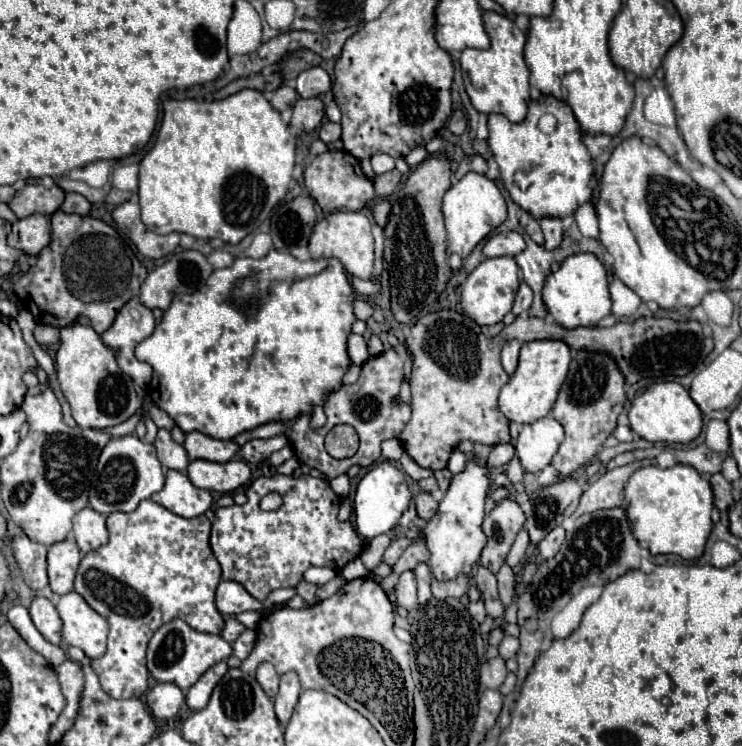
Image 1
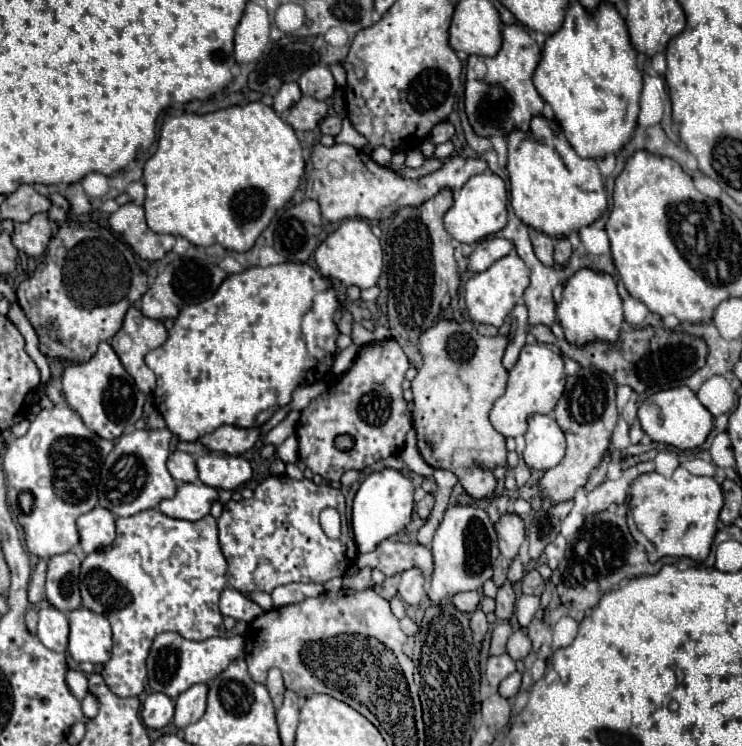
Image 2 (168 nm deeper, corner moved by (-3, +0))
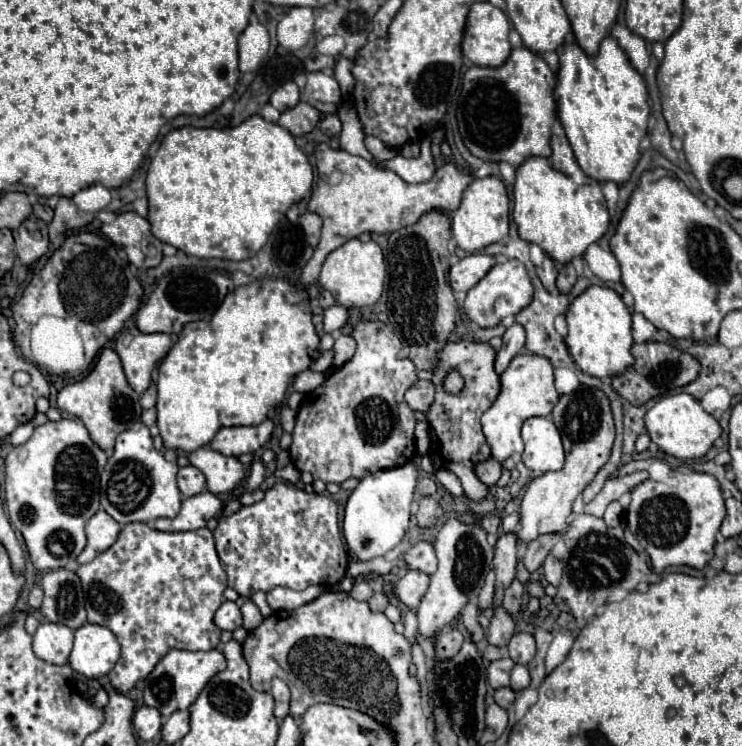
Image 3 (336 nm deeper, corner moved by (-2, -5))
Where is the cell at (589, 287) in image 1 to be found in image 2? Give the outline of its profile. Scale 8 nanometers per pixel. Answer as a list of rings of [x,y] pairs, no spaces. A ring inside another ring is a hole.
[[[582,268],[578,270],[564,286],[562,292],[562,302],[556,308],[558,312],[558,322],[564,328],[566,340],[576,346],[582,348],[588,342],[616,342],[622,330],[622,322],[624,322],[624,314],[622,314],[622,300],[616,292],[616,282],[610,274],[604,272],[596,272],[590,268]]]

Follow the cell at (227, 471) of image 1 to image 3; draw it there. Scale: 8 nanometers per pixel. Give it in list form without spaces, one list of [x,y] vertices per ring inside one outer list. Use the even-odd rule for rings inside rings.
[[[201,447],[187,453],[187,459],[205,475],[207,489],[211,493],[233,491],[245,479],[245,467],[237,461],[237,457],[225,457],[213,449]]]

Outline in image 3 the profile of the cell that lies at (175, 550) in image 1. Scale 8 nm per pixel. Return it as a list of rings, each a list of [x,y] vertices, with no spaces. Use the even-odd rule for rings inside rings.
[[[129,523],[121,529],[119,539],[107,551],[99,553],[91,563],[79,565],[77,575],[85,591],[87,621],[109,627],[121,645],[121,657],[109,673],[109,681],[119,693],[129,693],[137,681],[143,681],[157,661],[173,647],[209,651],[221,645],[221,629],[217,629],[213,617],[225,601],[223,591],[227,587],[227,575],[215,551],[213,533],[207,527],[167,533],[157,531],[147,523]]]

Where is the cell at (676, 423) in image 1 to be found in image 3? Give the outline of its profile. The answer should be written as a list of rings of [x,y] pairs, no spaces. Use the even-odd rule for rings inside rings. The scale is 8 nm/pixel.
[[[677,393],[659,399],[645,415],[645,427],[651,437],[651,441],[663,449],[665,453],[677,457],[677,459],[697,459],[703,457],[715,439],[721,435],[721,427],[717,419],[713,419],[695,397],[689,393]]]

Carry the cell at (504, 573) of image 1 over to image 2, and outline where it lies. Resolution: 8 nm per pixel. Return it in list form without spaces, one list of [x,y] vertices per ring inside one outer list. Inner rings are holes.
[[[506,582],[500,590],[498,590],[498,596],[496,596],[496,618],[498,620],[510,620],[510,616],[514,614],[514,600],[516,600],[516,594],[512,590],[512,584]]]

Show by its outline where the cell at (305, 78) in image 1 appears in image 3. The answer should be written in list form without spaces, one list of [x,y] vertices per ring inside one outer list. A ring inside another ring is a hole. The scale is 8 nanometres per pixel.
[[[317,71],[307,75],[307,85],[303,89],[301,99],[327,115],[337,111],[337,105],[341,101],[341,91],[333,77]]]

